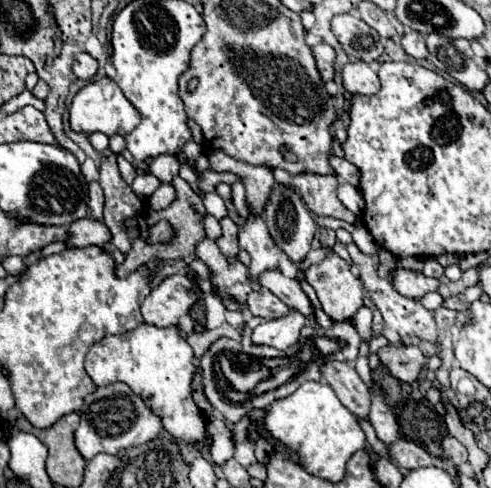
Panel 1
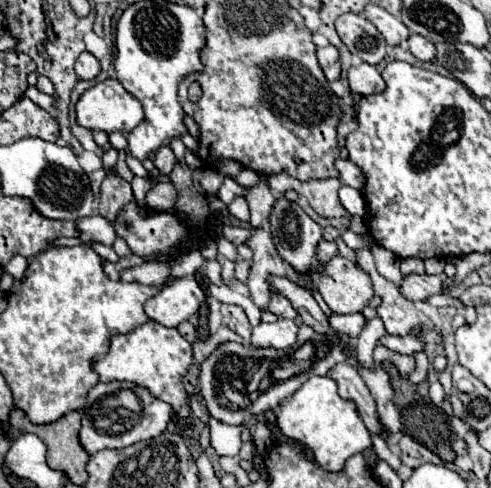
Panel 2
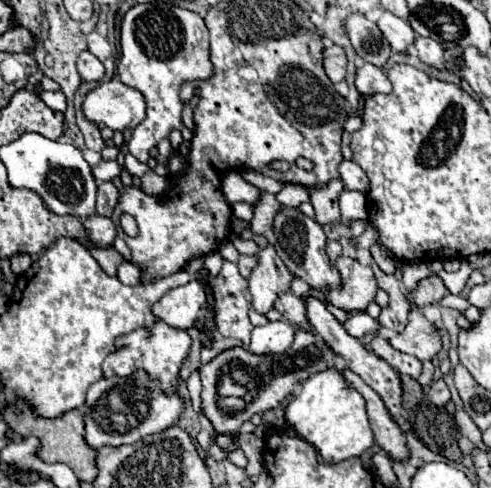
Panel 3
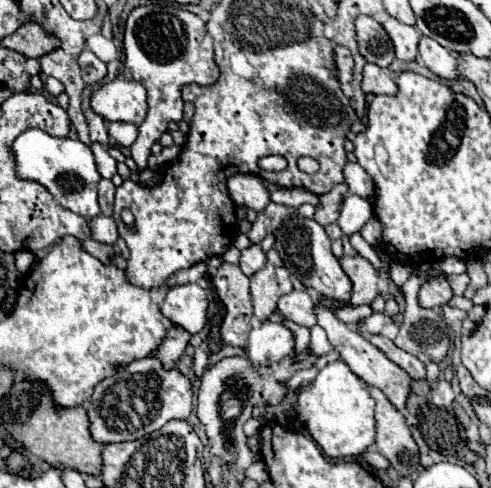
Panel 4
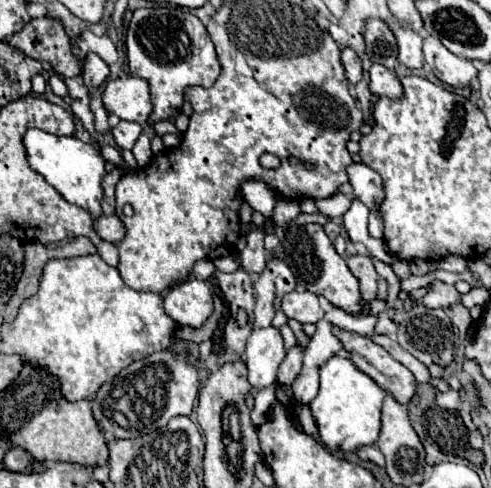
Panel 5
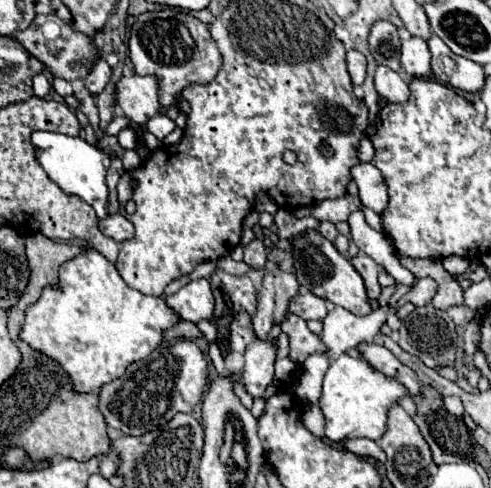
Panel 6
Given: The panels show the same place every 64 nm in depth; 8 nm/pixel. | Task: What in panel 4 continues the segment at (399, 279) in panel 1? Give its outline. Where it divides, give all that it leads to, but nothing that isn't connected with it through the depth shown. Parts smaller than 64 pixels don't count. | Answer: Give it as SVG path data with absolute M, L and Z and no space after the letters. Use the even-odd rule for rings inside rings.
M434 280L434 282L422 284L418 302L422 308L440 308L440 306L448 304L452 296L454 296L454 292L446 280ZM432 304L436 304L436 306L432 306Z

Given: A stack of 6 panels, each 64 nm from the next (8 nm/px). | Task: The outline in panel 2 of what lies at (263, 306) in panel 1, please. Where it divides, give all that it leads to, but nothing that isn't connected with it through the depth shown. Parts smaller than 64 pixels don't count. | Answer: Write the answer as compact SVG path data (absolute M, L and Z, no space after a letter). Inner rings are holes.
M282 294L272 296L272 304L268 304L268 310L278 314L278 316L282 316L282 318L290 318L290 320L298 318L298 312L294 310L292 302L286 296L282 296Z

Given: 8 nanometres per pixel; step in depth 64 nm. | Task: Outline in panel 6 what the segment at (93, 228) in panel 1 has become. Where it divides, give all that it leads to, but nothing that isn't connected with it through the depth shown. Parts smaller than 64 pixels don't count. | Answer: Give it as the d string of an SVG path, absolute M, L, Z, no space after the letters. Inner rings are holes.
M110 214L108 218L100 220L100 230L106 236L114 238L116 242L134 238L134 224L126 216L122 216L122 214Z

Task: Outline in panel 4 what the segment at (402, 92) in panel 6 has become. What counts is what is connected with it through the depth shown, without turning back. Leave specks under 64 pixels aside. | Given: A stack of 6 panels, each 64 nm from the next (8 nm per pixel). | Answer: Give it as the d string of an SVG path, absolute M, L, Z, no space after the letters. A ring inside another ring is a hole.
M366 64L364 66L362 88L366 94L394 96L398 92L398 86L394 82L394 74L388 68L380 68L378 64Z

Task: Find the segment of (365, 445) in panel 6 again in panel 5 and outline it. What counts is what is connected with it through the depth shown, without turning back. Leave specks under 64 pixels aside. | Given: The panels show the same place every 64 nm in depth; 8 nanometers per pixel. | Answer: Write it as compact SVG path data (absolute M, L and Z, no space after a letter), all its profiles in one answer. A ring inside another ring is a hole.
M368 444L368 446L360 446L356 450L356 454L362 458L362 460L370 460L378 466L384 466L384 454L374 446L374 444Z

